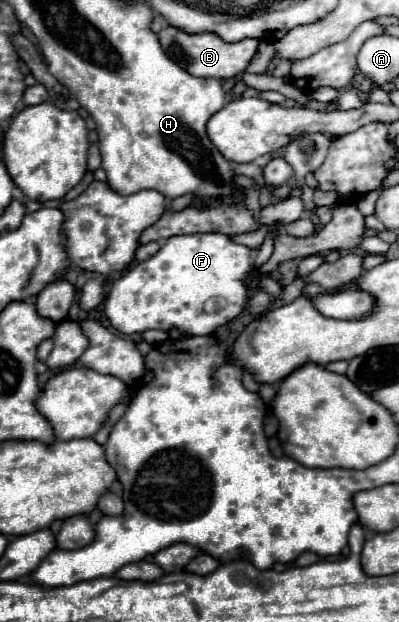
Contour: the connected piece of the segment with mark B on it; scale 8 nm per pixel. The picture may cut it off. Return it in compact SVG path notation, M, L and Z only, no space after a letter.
M166 26L158 32L160 44L166 50L166 54L178 64L182 66L186 72L198 76L198 78L232 78L240 72L246 70L248 62L252 60L252 56L258 50L258 40L254 38L246 38L242 42L236 44L228 44L224 42L220 36L212 34L212 32L200 32L200 34L188 34L180 28L174 26Z

